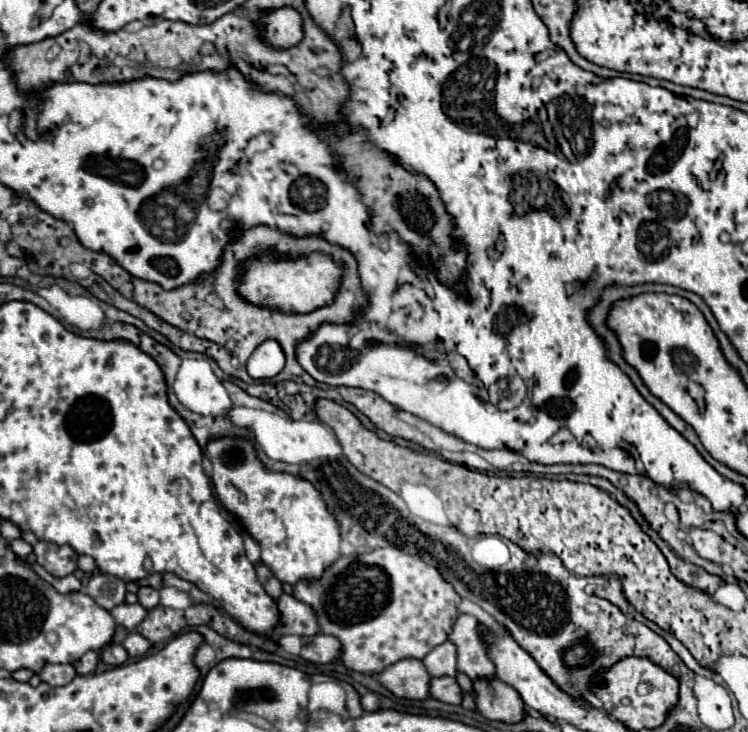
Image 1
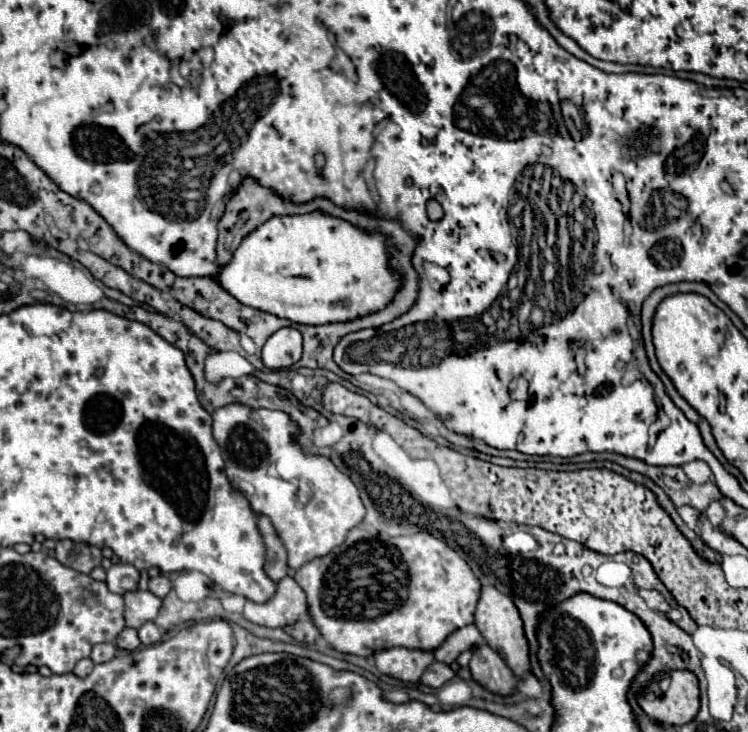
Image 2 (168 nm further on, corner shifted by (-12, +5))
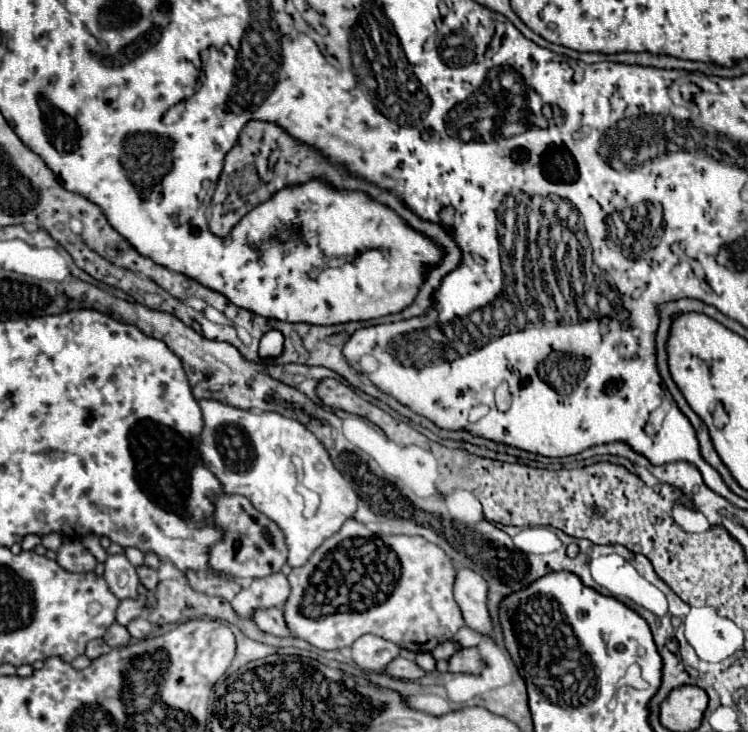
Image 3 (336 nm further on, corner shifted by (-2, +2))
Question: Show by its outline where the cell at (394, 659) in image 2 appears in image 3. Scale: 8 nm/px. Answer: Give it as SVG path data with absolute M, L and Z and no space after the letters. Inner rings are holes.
M362 635L352 643L350 651L352 651L354 663L360 669L364 669L364 671L384 671L386 663L390 663L390 659L398 657L400 647L378 637L378 635Z

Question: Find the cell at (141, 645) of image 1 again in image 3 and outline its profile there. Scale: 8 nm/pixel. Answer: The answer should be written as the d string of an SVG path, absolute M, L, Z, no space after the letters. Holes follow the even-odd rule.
M138 617L138 619L130 621L126 627L128 627L128 631L130 631L130 635L134 639L146 639L150 635L150 631L152 631L152 625L150 625L150 621L146 617Z

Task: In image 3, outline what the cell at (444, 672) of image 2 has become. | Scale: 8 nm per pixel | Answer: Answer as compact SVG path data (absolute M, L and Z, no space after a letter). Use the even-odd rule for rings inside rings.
M396 657L388 663L386 667L386 673L392 675L392 677L398 677L398 679L410 679L410 681L416 681L424 675L424 671L414 663L414 661L408 661L404 657Z

